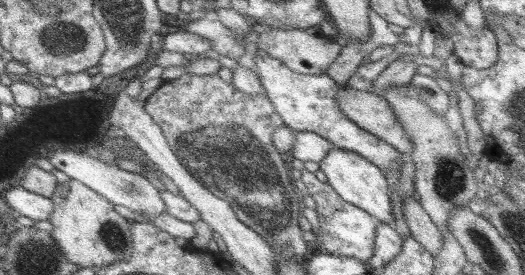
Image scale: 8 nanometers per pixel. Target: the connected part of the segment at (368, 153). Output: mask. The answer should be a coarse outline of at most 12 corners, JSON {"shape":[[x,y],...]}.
{"shape":[[254,54],[260,86],[282,125],[324,137],[383,173],[400,153],[337,107],[338,84]]}

